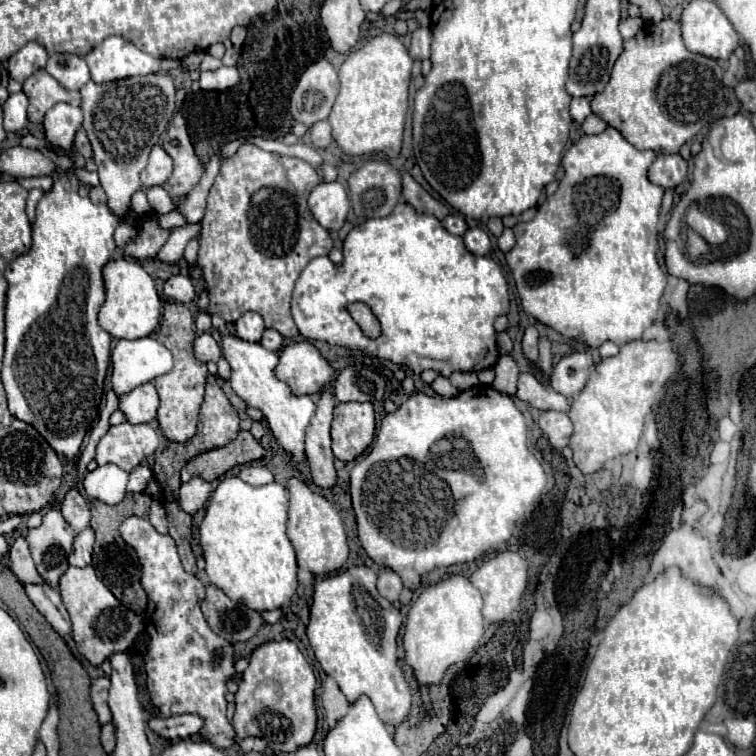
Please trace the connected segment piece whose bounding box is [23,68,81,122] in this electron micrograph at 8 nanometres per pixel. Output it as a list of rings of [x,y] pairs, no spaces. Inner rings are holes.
[[[39,68],[31,78],[23,82],[23,92],[29,98],[29,120],[41,122],[45,112],[59,102],[67,102],[71,106],[81,104],[81,94],[75,90],[65,90],[47,70]]]

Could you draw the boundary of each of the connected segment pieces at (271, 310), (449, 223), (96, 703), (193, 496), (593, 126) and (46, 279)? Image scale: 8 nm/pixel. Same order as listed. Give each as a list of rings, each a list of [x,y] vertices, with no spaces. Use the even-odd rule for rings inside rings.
[[[243,144],[237,154],[223,162],[215,184],[211,186],[203,216],[199,266],[205,272],[209,288],[209,312],[219,314],[225,322],[235,324],[241,314],[253,310],[263,316],[267,328],[275,328],[285,338],[299,336],[291,316],[291,294],[301,270],[317,256],[329,254],[333,240],[319,222],[311,220],[307,198],[311,192],[311,166],[299,158],[265,152],[257,146]],[[253,196],[267,196],[263,202],[253,202]]]
[[[447,216],[441,220],[443,222],[443,228],[451,234],[457,234],[461,236],[465,230],[467,230],[467,222],[463,220],[463,216]]]
[[[97,678],[91,684],[91,700],[93,700],[93,708],[99,716],[99,724],[107,724],[111,722],[111,710],[107,706],[107,692],[109,692],[109,678]]]
[[[191,480],[181,486],[179,492],[179,504],[185,512],[195,514],[199,508],[203,508],[211,496],[213,488],[205,480]]]
[[[591,114],[581,125],[581,129],[585,134],[599,134],[599,132],[603,132],[605,128],[607,128],[607,126],[605,126],[599,118],[595,118],[595,114]]]
[[[63,172],[55,178],[53,188],[39,200],[29,252],[17,256],[3,274],[7,280],[7,306],[1,380],[9,410],[15,418],[31,424],[59,456],[67,458],[75,458],[87,430],[99,416],[97,408],[109,366],[111,336],[97,324],[97,314],[105,302],[103,268],[117,250],[113,232],[123,222],[107,204],[81,198],[77,190],[79,180],[75,172]]]

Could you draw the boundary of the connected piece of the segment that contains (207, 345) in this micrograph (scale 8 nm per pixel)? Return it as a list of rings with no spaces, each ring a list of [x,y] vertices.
[[[199,334],[193,342],[195,358],[201,362],[217,362],[221,358],[221,348],[211,334]]]

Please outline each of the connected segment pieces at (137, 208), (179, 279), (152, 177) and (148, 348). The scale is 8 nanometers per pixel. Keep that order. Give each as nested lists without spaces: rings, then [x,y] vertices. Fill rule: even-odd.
[[[143,190],[131,198],[131,208],[133,208],[133,212],[137,216],[145,216],[147,212],[151,212],[151,206],[147,204],[147,198],[145,198],[145,192]]]
[[[177,274],[177,276],[169,278],[165,282],[165,290],[163,292],[165,292],[167,298],[179,300],[179,302],[193,302],[193,300],[199,298],[193,280],[189,276],[185,276],[185,274]]]
[[[157,144],[153,146],[151,154],[149,154],[149,162],[141,174],[141,182],[145,188],[151,186],[163,186],[167,182],[167,178],[173,172],[173,160],[171,156]]]
[[[145,336],[139,340],[119,340],[111,352],[111,364],[113,390],[125,394],[161,374],[167,374],[173,368],[173,356],[155,338]]]

